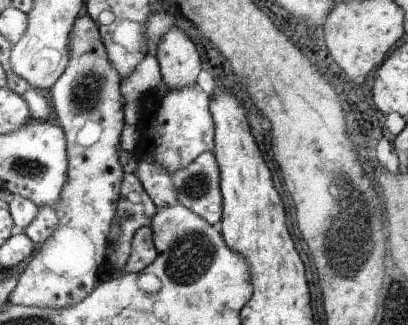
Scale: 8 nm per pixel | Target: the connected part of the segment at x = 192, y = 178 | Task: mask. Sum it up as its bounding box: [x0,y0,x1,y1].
[171,151,224,226]

